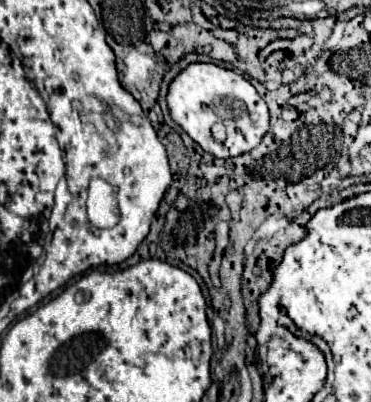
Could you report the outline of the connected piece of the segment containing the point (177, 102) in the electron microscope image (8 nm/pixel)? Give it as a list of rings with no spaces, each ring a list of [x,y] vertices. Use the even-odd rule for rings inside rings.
[[[192,63],[188,65],[170,85],[170,91],[168,91],[168,107],[170,107],[170,115],[172,119],[208,153],[212,153],[214,157],[238,157],[250,149],[254,149],[262,137],[266,135],[268,131],[268,121],[270,121],[270,115],[268,115],[268,107],[264,103],[264,99],[258,95],[258,91],[238,73],[234,73],[232,69],[224,69],[224,67],[218,67],[218,65],[212,65],[212,63]],[[214,121],[220,121],[226,125],[228,129],[228,139],[226,143],[214,143],[212,135],[210,135],[210,127]]]

